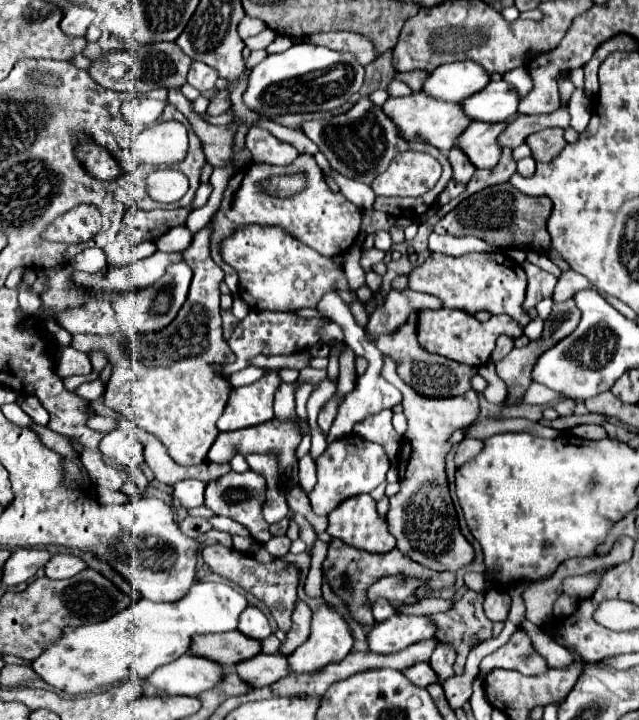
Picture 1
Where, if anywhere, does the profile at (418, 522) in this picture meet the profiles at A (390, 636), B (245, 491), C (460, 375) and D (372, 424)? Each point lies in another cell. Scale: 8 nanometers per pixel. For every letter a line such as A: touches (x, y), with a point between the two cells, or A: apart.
A: apart
B: apart
C: touches (418, 390)
D: touches (400, 446)

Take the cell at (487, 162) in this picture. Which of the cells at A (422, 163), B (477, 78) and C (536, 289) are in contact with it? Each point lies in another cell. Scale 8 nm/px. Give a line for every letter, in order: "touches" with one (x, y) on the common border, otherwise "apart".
A: apart
B: apart
C: apart

